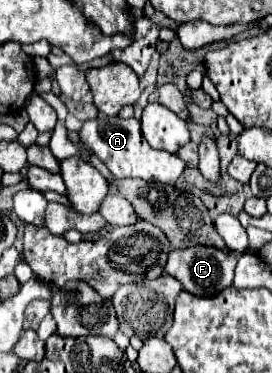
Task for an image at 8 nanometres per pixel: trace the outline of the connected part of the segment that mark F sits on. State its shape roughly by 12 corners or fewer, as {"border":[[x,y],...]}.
{"border":[[169,251],[165,273],[209,297],[231,287],[237,253]]}

